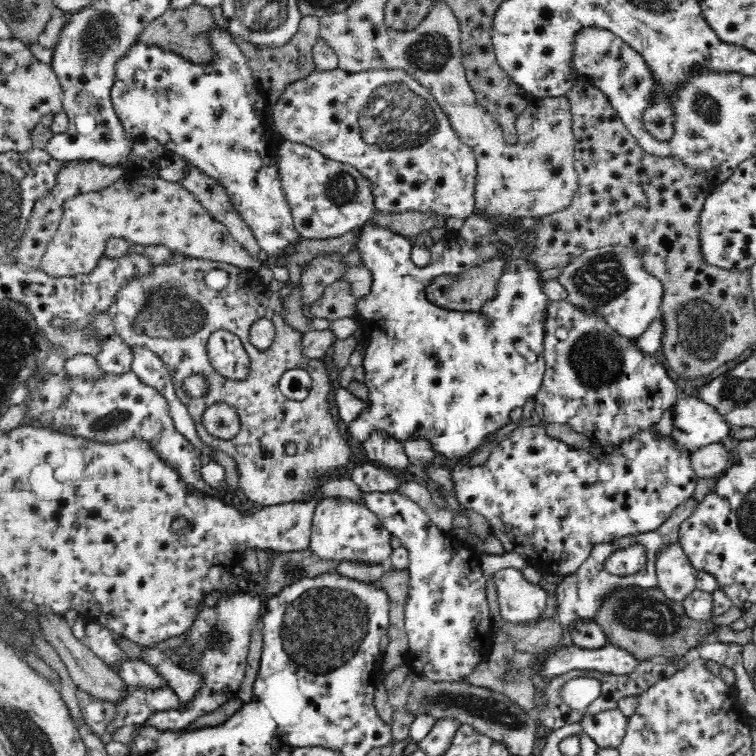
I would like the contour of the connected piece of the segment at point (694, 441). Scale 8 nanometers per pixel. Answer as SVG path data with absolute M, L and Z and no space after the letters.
M680 397L671 432L688 450L726 438L735 427L713 404L698 397Z

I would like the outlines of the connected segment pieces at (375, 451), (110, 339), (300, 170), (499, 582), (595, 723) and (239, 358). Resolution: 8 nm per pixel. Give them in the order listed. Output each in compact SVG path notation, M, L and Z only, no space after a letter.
M376 428L361 443L370 462L398 472L411 469L403 442L391 432L383 428Z
M102 315L95 325L99 326L102 338L107 338L104 351L97 354L98 362L105 368L105 371L112 375L125 375L132 372L132 360L134 360L132 350L117 335L110 317Z
M282 139L276 161L283 175L286 198L300 235L305 239L332 239L362 227L376 210L373 180L349 162L324 156L316 145Z
M515 566L494 573L501 616L510 623L538 622L544 618L548 592L530 583Z
M614 708L595 714L584 711L579 724L582 734L586 734L599 748L620 750L628 722L624 712Z
M217 328L207 342L210 364L218 374L232 380L244 380L250 374L251 358L242 340L226 328Z

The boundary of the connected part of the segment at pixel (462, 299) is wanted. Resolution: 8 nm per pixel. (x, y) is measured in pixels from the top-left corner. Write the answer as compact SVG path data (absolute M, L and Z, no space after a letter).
M496 260L496 262L488 262L488 264L472 268L472 270L468 270L468 272L457 276L438 276L426 289L427 297L434 304L440 304L444 308L478 310L484 304L484 300L488 300L490 296L494 296L496 278L500 277L502 272L503 260Z

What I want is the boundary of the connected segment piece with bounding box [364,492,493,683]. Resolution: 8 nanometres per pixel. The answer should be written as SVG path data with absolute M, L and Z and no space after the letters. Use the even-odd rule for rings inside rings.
M366 493L364 495L364 504L372 512L378 515L382 524L390 535L397 536L401 540L401 546L409 552L409 597L405 604L405 627L407 637L409 638L409 652L406 656L406 664L414 670L414 673L422 674L434 681L464 681L468 683L474 672L478 672L482 661L487 659L493 643L492 618L490 617L490 605L488 602L488 594L486 594L486 577L481 567L481 553L473 547L467 545L464 541L457 540L452 533L440 531L433 524L426 512L414 501L402 495L401 493Z

